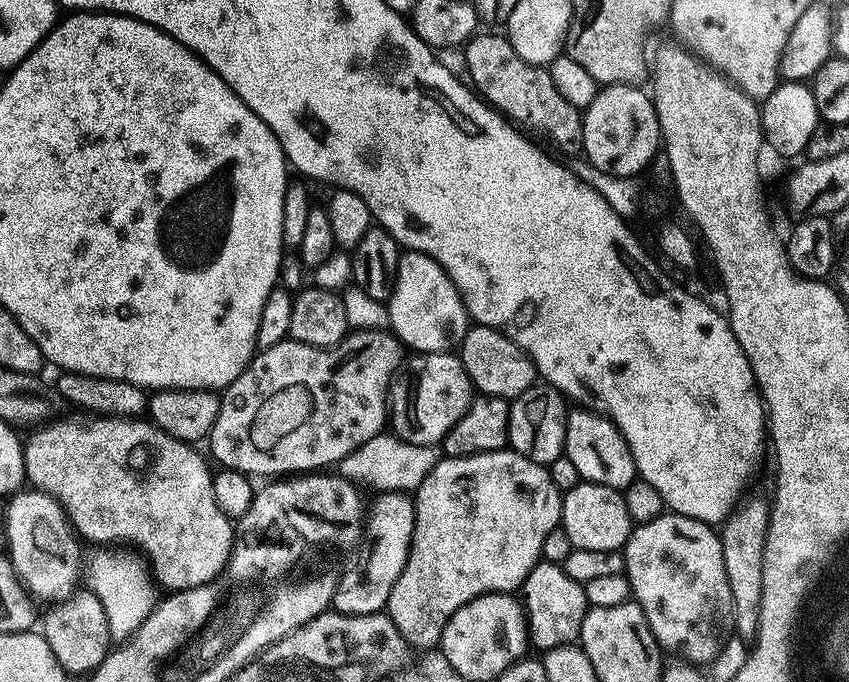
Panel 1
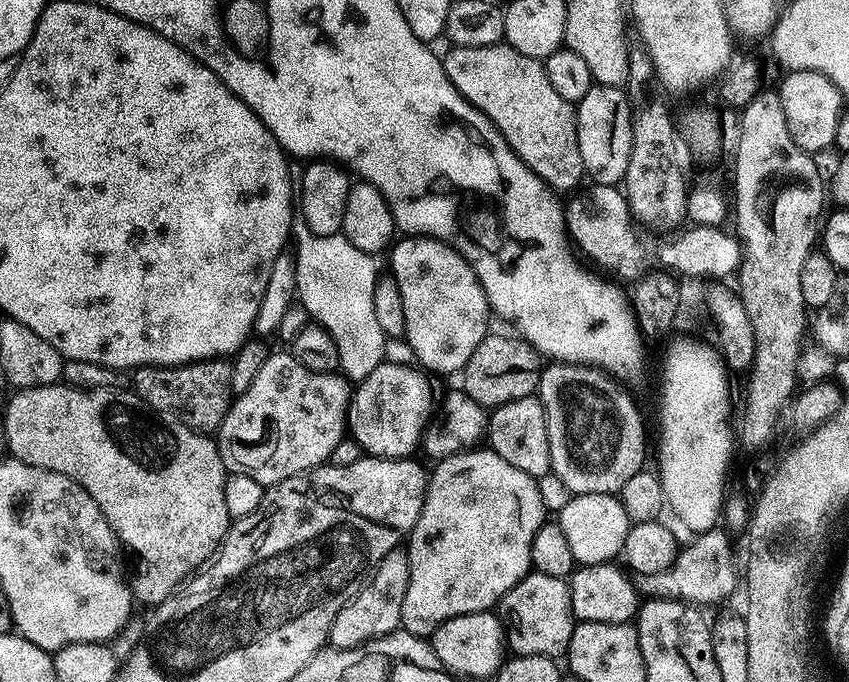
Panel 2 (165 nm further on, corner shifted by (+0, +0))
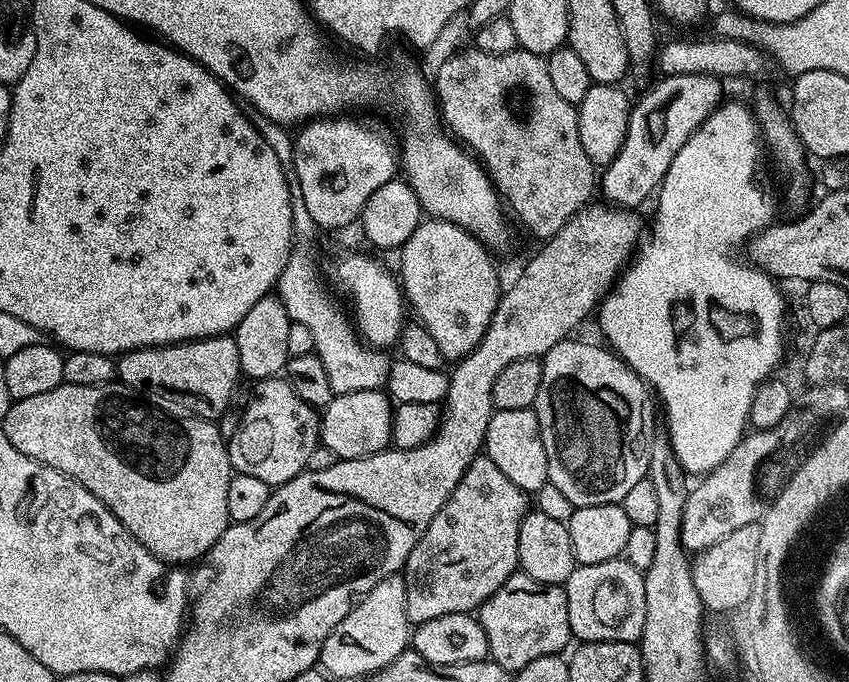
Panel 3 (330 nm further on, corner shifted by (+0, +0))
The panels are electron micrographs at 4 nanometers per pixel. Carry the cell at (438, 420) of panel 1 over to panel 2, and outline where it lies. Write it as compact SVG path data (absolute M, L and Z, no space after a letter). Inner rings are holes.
M382 362L355 385L348 422L351 435L356 435L355 443L367 455L379 456L381 460L402 460L421 447L428 425L434 420L432 407L438 404L438 396L436 400L428 379L427 371L411 364Z

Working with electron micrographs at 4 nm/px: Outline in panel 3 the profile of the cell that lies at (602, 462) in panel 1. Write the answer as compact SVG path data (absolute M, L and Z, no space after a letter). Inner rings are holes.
M576 339L558 342L542 358L542 386L538 386L534 411L542 430L542 446L546 446L548 483L558 486L558 490L570 498L573 509L619 504L627 492L648 475L654 437L654 400L641 376L611 348L603 343L587 344Z

